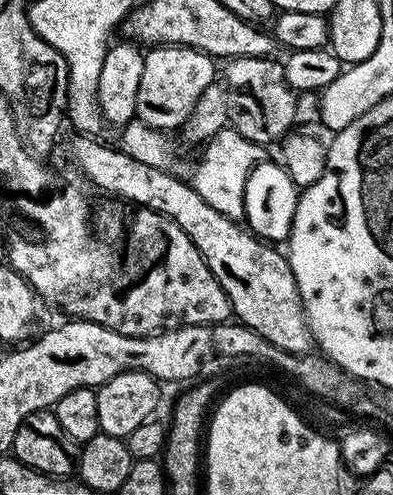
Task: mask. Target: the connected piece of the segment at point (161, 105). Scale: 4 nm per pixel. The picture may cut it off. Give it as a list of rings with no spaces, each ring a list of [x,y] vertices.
[[[155,46],[145,54],[141,101],[143,118],[154,130],[168,132],[176,126],[184,127],[199,104],[199,96],[215,81],[214,59],[208,54],[186,46]]]

